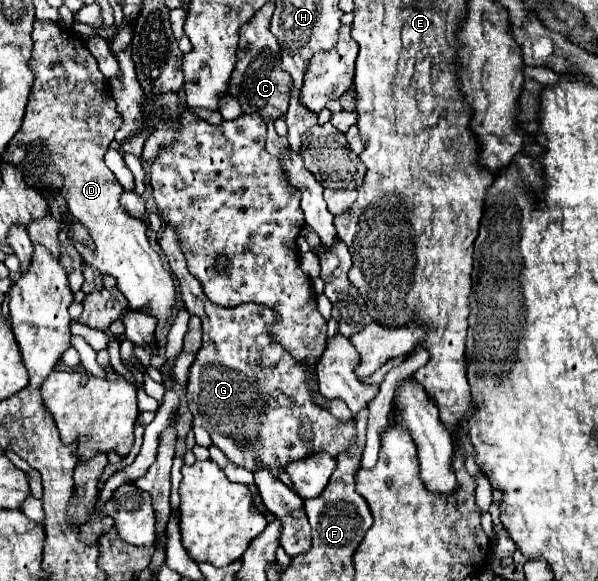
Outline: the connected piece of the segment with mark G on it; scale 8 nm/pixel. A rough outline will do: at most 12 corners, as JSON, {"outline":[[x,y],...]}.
{"outline":[[160,246],[204,340],[188,410],[254,474],[356,442],[264,304],[220,308]]}

